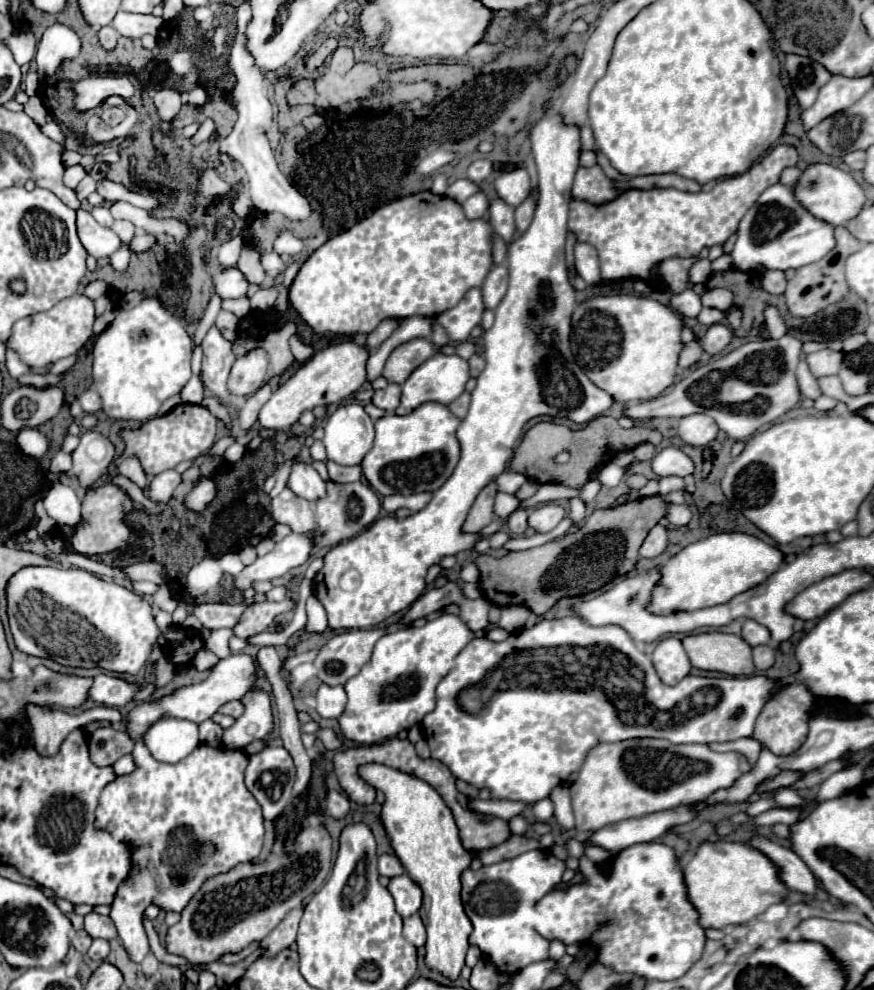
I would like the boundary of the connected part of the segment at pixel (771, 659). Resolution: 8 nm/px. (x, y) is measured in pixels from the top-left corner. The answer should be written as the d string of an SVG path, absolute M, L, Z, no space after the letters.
M771 645L753 647L753 661L755 661L755 667L761 669L761 671L773 667L773 663L775 663L775 649Z

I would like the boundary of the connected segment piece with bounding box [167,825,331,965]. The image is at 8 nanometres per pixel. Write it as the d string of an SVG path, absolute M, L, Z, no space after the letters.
M323 825L321 829L303 827L299 833L291 835L289 841L279 851L271 853L265 863L237 865L235 869L231 869L231 873L211 877L211 881L207 881L203 889L195 893L187 909L181 911L181 921L167 931L167 951L185 957L191 965L213 963L227 953L239 953L253 941L261 941L263 937L267 937L267 933L275 929L275 925L279 925L279 921L287 915L287 911L299 907L309 895L313 895L323 885L329 871L331 871L331 837L327 835Z

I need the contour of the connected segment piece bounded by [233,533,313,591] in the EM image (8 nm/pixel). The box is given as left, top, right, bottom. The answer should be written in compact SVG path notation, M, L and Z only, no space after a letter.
M291 533L289 537L275 543L273 551L269 551L263 557L257 557L239 575L235 575L233 583L239 591L245 591L255 581L271 581L283 577L289 569L305 565L311 549L313 541L309 537L299 537L297 533Z

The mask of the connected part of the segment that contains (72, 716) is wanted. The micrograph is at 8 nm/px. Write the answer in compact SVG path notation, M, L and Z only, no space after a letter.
M29 705L27 715L33 727L33 739L35 739L35 751L45 757L53 757L65 737L77 729L79 725L87 725L89 721L109 721L109 723L121 723L123 715L113 707L97 707L81 713L67 713L47 707Z

